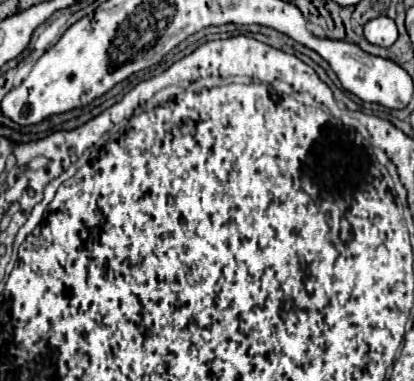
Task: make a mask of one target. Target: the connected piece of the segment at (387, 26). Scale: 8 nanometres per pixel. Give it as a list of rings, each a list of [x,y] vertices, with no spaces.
[[[374,18],[370,22],[366,22],[364,26],[364,36],[370,44],[376,44],[376,46],[392,46],[398,38],[398,30],[396,30],[396,24],[392,22],[392,18]]]

